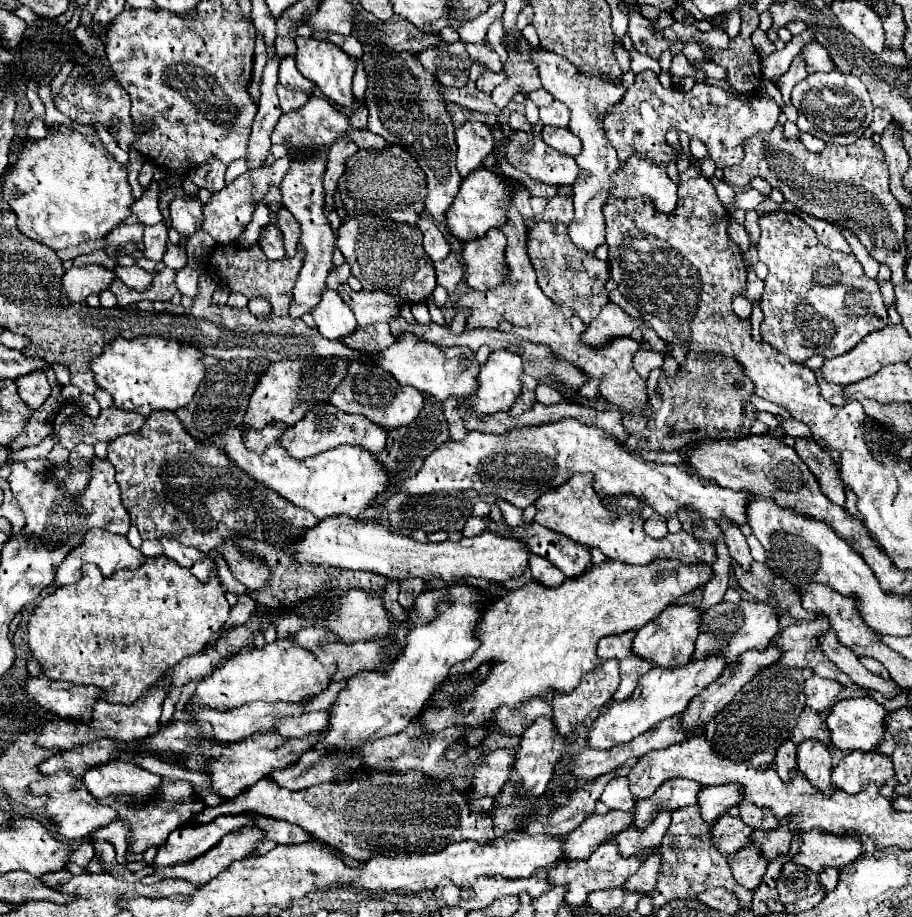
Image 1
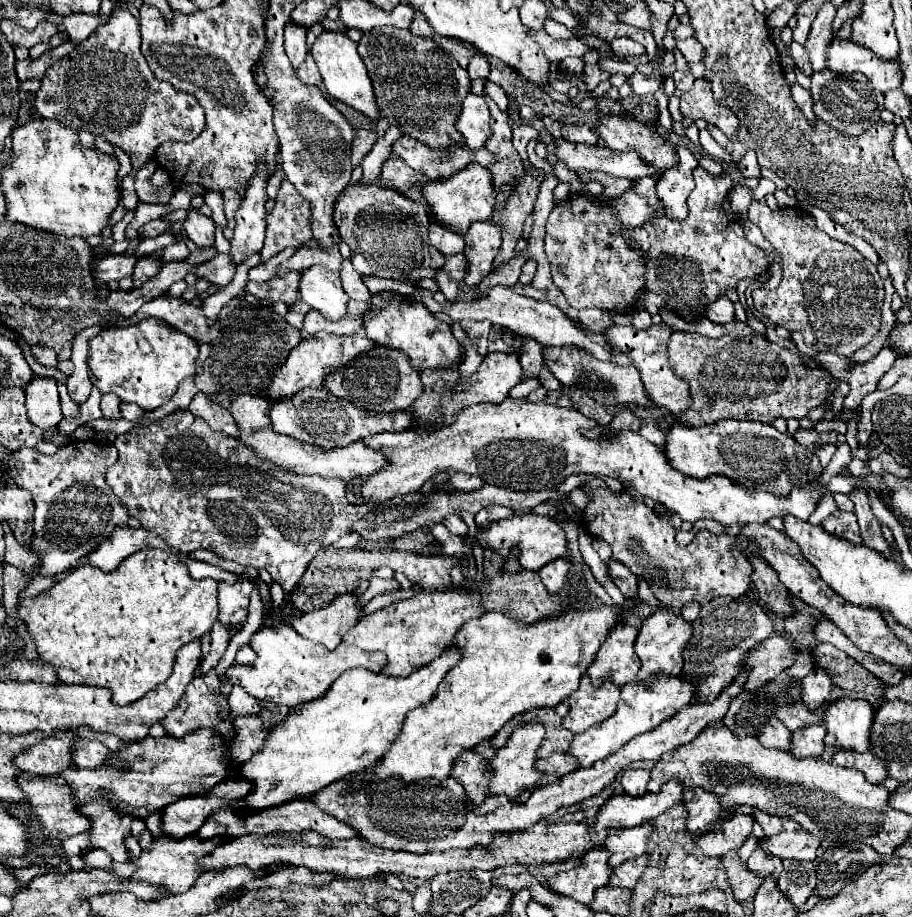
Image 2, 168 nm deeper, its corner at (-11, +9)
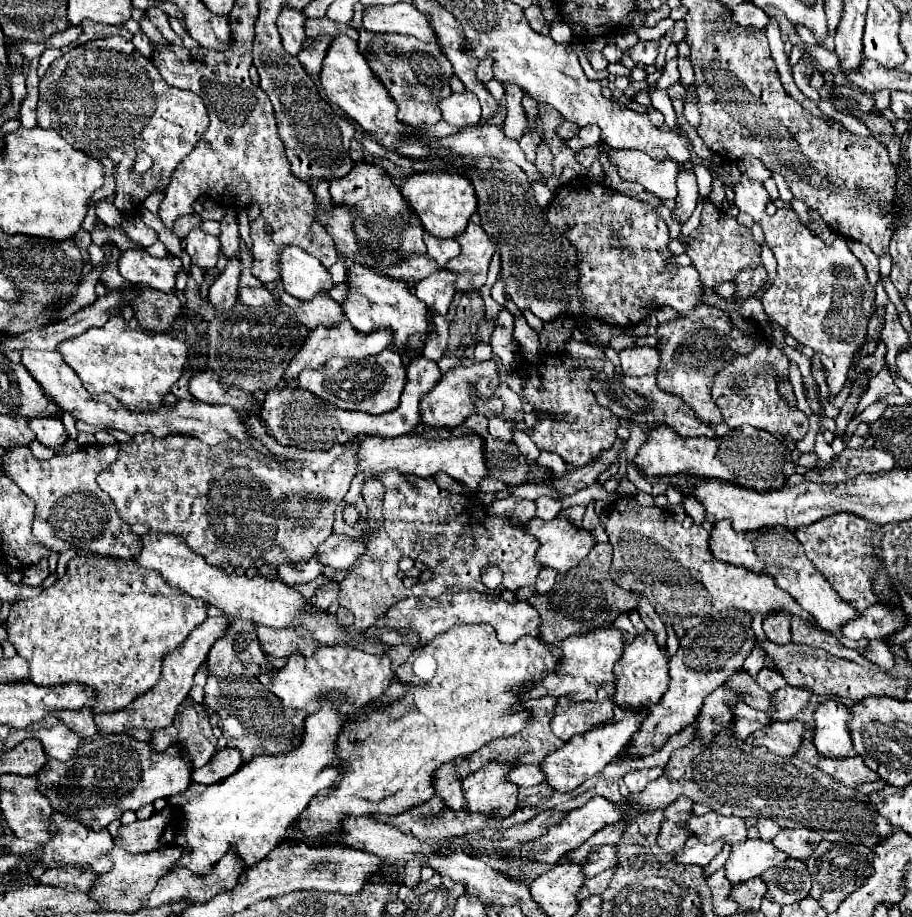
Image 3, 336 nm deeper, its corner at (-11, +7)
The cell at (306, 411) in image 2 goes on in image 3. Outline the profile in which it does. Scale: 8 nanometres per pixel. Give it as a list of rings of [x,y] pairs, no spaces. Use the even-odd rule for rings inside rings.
[[[419,357],[407,365],[407,387],[401,395],[401,403],[395,411],[383,413],[383,415],[367,415],[359,411],[345,411],[339,407],[331,407],[331,403],[319,399],[317,395],[311,395],[309,391],[303,391],[301,387],[281,387],[271,389],[263,401],[259,419],[267,425],[269,435],[275,437],[279,443],[295,445],[301,449],[315,449],[323,445],[323,449],[331,445],[339,445],[345,441],[351,441],[357,435],[369,435],[379,439],[391,439],[399,435],[407,435],[415,431],[415,427],[421,423],[421,411],[419,403],[423,395],[429,391],[433,383],[441,379],[441,371],[435,361],[429,361],[425,357]]]

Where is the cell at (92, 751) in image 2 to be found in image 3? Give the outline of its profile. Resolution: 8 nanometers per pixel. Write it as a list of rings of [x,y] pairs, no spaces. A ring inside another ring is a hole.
[[[59,723],[53,729],[39,729],[33,733],[33,737],[37,737],[43,743],[49,757],[59,761],[73,759],[79,747],[83,747],[85,743],[83,735],[75,735],[65,723]]]

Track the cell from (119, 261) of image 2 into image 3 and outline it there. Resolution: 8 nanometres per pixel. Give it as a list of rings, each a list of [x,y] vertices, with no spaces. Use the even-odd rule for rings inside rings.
[[[129,249],[119,257],[119,275],[129,283],[143,283],[147,287],[171,293],[175,287],[175,275],[181,271],[179,257],[157,259],[145,249]]]

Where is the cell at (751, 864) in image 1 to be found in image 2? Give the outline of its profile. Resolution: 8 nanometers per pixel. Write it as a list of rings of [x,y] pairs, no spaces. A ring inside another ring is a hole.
[[[729,853],[723,857],[723,867],[727,871],[727,879],[729,879],[729,885],[731,885],[737,901],[755,897],[755,893],[763,881],[755,881],[755,877],[751,877],[751,873],[747,873],[747,869],[741,867],[741,861],[735,853]]]

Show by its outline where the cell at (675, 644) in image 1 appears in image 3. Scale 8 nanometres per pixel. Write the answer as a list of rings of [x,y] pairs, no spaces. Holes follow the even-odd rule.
[[[645,631],[637,635],[629,645],[625,645],[623,657],[615,665],[615,675],[617,675],[617,691],[613,695],[613,701],[619,707],[629,707],[629,709],[639,709],[639,707],[651,707],[659,703],[663,693],[669,687],[669,655],[665,647],[659,647],[655,643],[655,637]]]

